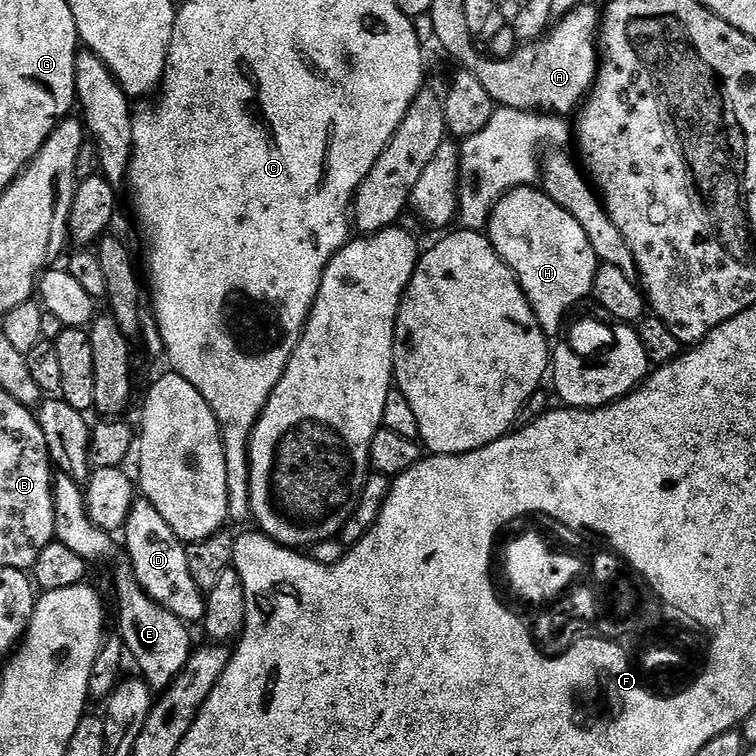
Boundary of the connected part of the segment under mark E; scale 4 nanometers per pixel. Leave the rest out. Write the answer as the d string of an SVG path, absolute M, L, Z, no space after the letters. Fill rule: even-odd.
M120 558L116 564L116 600L120 603L118 635L124 644L124 651L129 654L130 658L133 658L138 666L141 679L146 681L153 693L159 694L172 684L174 678L185 668L186 662L194 651L192 636L188 633L189 625L148 597L146 590L142 590L138 578L132 572L132 563L126 558Z

